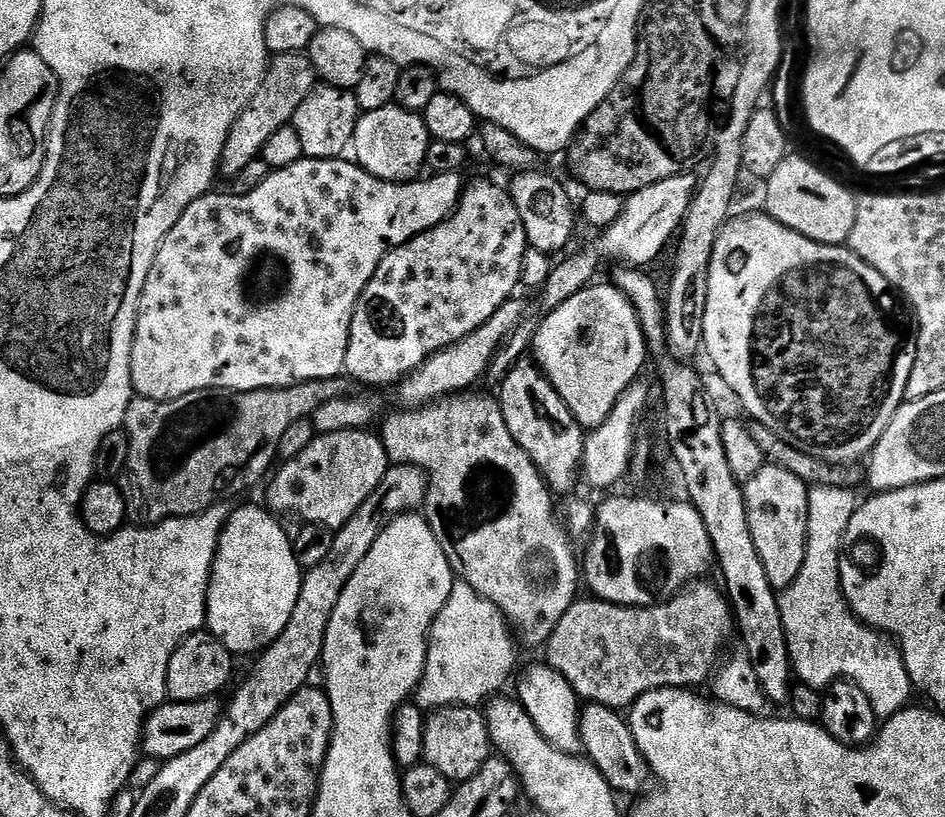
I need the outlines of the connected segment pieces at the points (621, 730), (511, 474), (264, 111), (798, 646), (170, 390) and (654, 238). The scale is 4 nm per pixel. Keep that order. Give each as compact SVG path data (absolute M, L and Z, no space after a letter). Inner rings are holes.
M585 703L580 710L580 741L584 747L583 755L592 761L602 778L606 778L613 792L625 792L626 795L632 796L631 798L636 798L649 787L648 780L653 779L652 767L648 765L634 742L631 723L620 716L623 715L615 708Z
M453 394L418 408L405 407L400 410L404 412L392 412L383 417L384 425L378 429L378 435L392 464L412 464L428 477L422 515L430 530L434 530L434 538L438 538L438 546L442 546L442 554L446 554L453 573L474 586L482 598L498 606L513 637L521 645L536 648L540 644L541 647L547 645L558 622L562 622L562 614L578 599L576 583L579 585L582 580L578 556L572 553L573 541L558 519L558 508L552 505L552 489L526 450L514 442L514 434L510 434L506 418L502 418L499 403L493 397L491 400L488 396L472 395ZM539 548L556 556L556 588L548 588L548 592L536 592L533 584L524 580L524 556Z
M288 52L285 56L276 56L271 61L269 70L264 75L262 86L258 86L258 94L250 98L250 102L238 114L230 134L226 138L226 146L222 150L219 175L231 178L241 174L250 162L258 159L262 146L282 126L291 124L298 106L317 87L318 77L312 60L304 52Z
M825 484L809 487L806 562L802 562L802 574L794 578L789 588L783 589L779 602L792 659L792 670L799 683L823 690L835 680L847 678L864 691L866 698L870 698L876 717L886 721L909 707L911 700L908 699L911 698L912 692L914 693L914 685L899 647L887 635L857 620L840 585L840 546L846 534L846 526L850 526L850 518L858 507L856 495L857 493L851 488Z
M305 158L294 162L294 166L269 171L261 185L245 196L209 194L198 198L184 211L182 218L178 218L174 230L166 234L154 258L154 266L150 266L146 286L140 295L130 362L133 393L145 400L167 402L182 398L186 394L209 390L253 392L263 388L289 388L311 380L337 379L344 372L346 350L350 342L350 326L354 318L354 310L358 306L358 298L362 290L366 290L370 278L374 278L374 270L378 270L378 262L382 262L382 258L392 248L402 247L413 236L422 234L438 226L446 218L450 218L453 210L460 203L460 194L466 187L465 181L460 181L462 178L460 172L432 174L427 178L429 180L417 178L392 184L388 180L374 178L366 169L348 158L335 160Z
M691 171L683 172L674 178L654 182L654 186L646 186L646 190L638 190L627 197L616 221L603 229L597 235L600 236L597 240L590 241L581 252L576 252L573 256L565 255L565 260L553 267L538 292L540 301L537 302L536 308L540 314L558 310L562 302L574 298L574 294L589 287L597 279L596 271L604 263L643 269L654 263L663 254L664 247L673 243L680 225L684 222L684 215L690 210L690 202L698 187L697 177L694 178L692 175Z

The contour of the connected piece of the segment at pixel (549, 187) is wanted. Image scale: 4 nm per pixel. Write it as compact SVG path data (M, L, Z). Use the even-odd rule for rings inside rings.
M533 170L517 172L511 177L512 184L507 185L512 195L514 206L518 206L518 218L522 218L522 226L526 230L526 238L531 247L547 254L563 253L572 240L572 231L576 228L578 212L572 209L572 200L560 180L555 180L548 172Z

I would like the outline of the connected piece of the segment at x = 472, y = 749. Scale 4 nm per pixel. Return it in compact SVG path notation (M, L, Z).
M454 704L450 708L437 708L425 719L423 763L448 780L459 782L474 778L493 752L488 723L479 707Z

